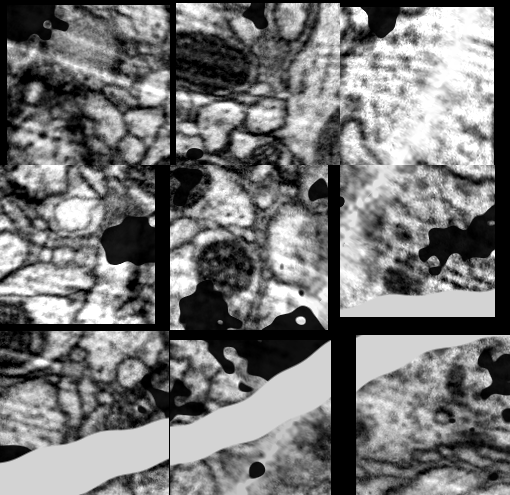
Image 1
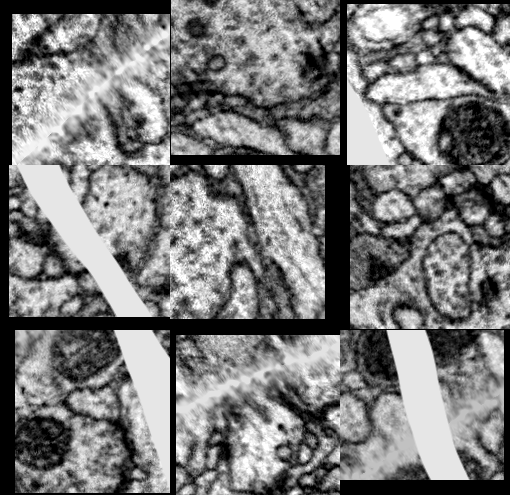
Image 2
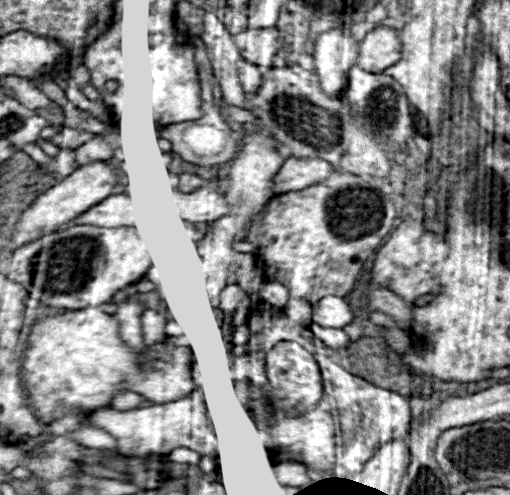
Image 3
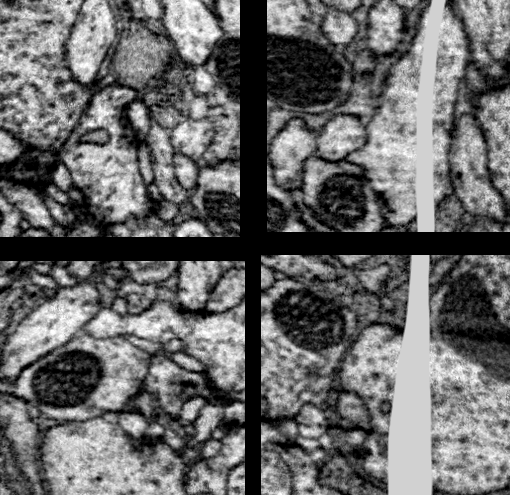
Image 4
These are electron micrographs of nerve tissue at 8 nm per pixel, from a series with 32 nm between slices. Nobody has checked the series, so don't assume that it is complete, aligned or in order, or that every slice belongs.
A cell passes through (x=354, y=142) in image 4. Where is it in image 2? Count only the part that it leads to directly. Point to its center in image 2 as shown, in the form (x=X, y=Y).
(x=346, y=417)

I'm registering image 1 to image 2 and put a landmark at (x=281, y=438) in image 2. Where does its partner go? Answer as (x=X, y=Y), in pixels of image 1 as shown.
(x=32, y=156)

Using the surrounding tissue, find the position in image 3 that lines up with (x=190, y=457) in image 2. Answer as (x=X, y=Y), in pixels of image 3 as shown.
(x=237, y=85)

